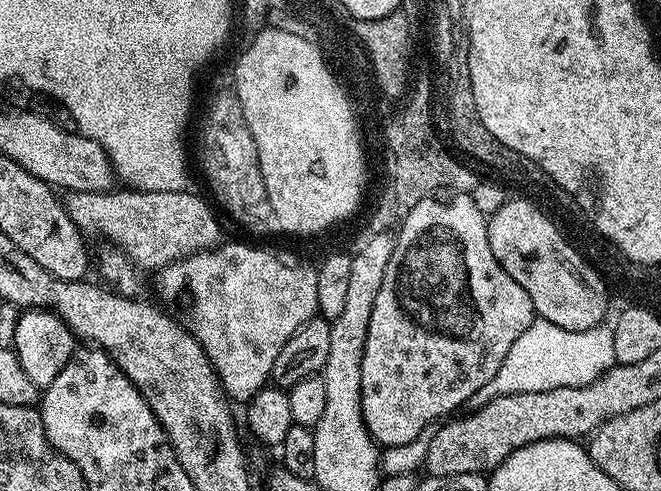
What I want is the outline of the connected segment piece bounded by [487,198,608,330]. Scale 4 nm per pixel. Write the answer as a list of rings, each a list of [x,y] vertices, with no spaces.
[[[508,198],[500,209],[487,217],[487,222],[488,241],[490,250],[494,250],[494,258],[498,258],[502,270],[506,270],[506,274],[530,294],[530,302],[539,319],[554,322],[554,326],[562,326],[562,330],[590,330],[605,319],[604,311],[608,308],[606,286],[596,281],[596,276],[592,276],[592,272],[588,272],[568,248],[564,248],[564,240],[552,232],[552,224],[548,224],[536,208],[528,208],[528,204],[519,204],[515,198]]]

